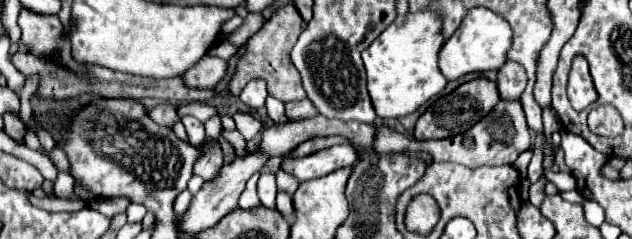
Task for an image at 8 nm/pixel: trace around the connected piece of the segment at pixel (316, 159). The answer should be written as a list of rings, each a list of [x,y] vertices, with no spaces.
[[[335,145],[305,157],[283,157],[281,161],[281,171],[293,175],[297,181],[307,181],[307,179],[317,179],[323,177],[335,169],[349,167],[357,161],[357,153],[349,145]]]

